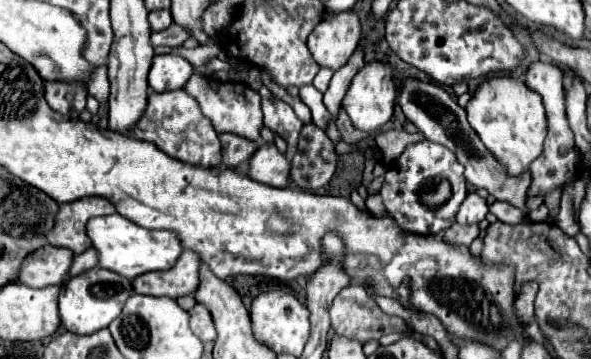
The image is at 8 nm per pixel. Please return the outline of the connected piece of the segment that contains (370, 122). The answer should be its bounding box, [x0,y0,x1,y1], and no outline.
[343,62,397,130]

